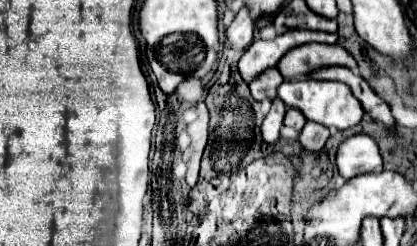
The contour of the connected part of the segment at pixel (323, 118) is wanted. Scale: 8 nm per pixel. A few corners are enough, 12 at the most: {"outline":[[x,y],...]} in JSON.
{"outline":[[285,81],[279,99],[309,121],[349,129],[363,107],[339,81]]}

